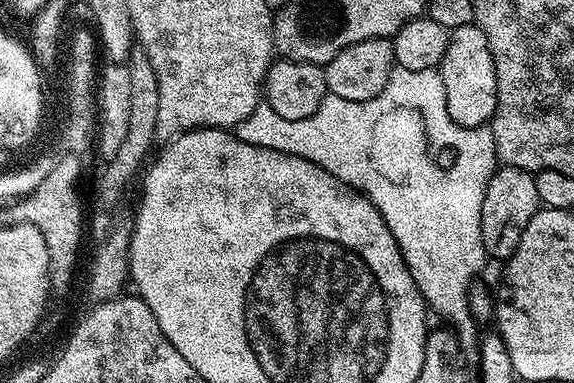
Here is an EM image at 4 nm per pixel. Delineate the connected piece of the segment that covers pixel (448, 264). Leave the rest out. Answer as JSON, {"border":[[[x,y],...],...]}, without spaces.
{"border":[[[396,67],[391,73],[389,82],[385,86],[385,90],[381,90],[381,94],[377,98],[369,98],[365,102],[353,102],[349,98],[337,98],[336,96],[327,95],[321,102],[321,106],[317,106],[317,110],[313,114],[309,114],[309,118],[297,118],[296,120],[286,120],[281,118],[281,114],[277,114],[277,110],[273,110],[273,106],[269,106],[265,102],[259,103],[253,110],[253,114],[249,114],[249,118],[245,118],[240,124],[235,125],[234,134],[237,138],[241,138],[241,142],[249,142],[249,146],[261,146],[265,150],[281,150],[285,154],[293,154],[297,158],[305,158],[309,162],[313,162],[317,166],[324,168],[329,174],[333,174],[338,180],[343,180],[346,184],[363,193],[367,199],[373,202],[373,206],[383,215],[383,221],[389,226],[389,230],[393,234],[393,238],[397,242],[397,246],[401,250],[403,260],[407,263],[407,269],[411,271],[413,282],[419,288],[419,293],[423,296],[428,309],[432,313],[435,312],[440,316],[444,325],[450,326],[457,334],[459,339],[459,354],[464,361],[471,362],[478,357],[479,345],[481,343],[481,331],[475,323],[477,317],[475,313],[467,308],[467,290],[472,283],[473,278],[483,268],[483,263],[488,263],[489,257],[483,239],[481,238],[481,226],[479,219],[481,218],[481,202],[485,194],[485,186],[489,182],[489,178],[497,167],[497,157],[495,155],[495,139],[491,133],[490,127],[466,128],[458,124],[449,114],[447,109],[447,99],[445,98],[445,86],[443,79],[439,77],[438,71],[434,68],[429,70],[405,70]]]}

